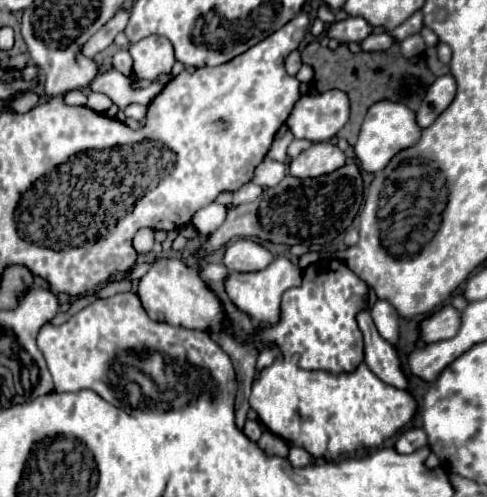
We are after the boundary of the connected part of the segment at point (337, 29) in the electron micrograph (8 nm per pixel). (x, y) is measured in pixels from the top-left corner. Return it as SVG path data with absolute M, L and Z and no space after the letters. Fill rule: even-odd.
M347 17L339 23L335 23L329 29L329 37L339 39L341 43L359 43L367 35L371 35L373 27L363 17Z

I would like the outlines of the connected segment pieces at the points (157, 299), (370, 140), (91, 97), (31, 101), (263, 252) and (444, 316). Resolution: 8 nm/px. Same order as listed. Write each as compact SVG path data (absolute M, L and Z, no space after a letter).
M155 259L149 271L141 277L137 295L153 321L213 331L213 327L217 327L217 319L221 319L221 307L217 307L213 291L209 291L199 273L195 269L189 269L181 259Z
M377 101L375 105L369 107L369 111L365 113L361 131L359 131L359 139L357 139L355 147L353 147L355 157L357 157L363 171L367 171L367 173L383 171L385 165L389 163L389 159L397 151L417 143L417 139L421 135L421 129L417 127L413 115L415 113L409 107L405 107L403 103L393 103L393 101Z
M89 93L87 95L87 107L97 111L97 113L105 113L111 105L113 105L113 101L105 99L105 95L101 95L101 93Z
M25 95L25 99L17 99L13 103L13 107L15 107L17 113L27 113L27 111L31 111L37 105L37 99L39 99L37 95Z
M247 239L231 241L227 245L225 257L223 257L223 265L229 271L235 271L235 273L261 271L271 261L273 261L273 257L271 257L271 253L263 245L259 245L255 241L247 241Z
M443 305L427 319L419 323L419 337L423 343L437 343L443 339L451 339L459 327L459 311L451 305Z

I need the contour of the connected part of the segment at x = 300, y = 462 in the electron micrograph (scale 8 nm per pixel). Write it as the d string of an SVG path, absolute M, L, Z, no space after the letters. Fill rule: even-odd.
M295 445L291 447L287 459L293 463L293 467L305 467L305 465L309 465L313 461L313 457L303 447L295 447Z

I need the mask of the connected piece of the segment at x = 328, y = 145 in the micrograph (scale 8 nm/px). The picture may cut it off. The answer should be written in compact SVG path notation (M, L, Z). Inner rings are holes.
M325 141L325 143L313 143L309 149L301 151L301 155L291 161L289 173L307 179L333 173L343 165L345 165L343 151L335 143Z

